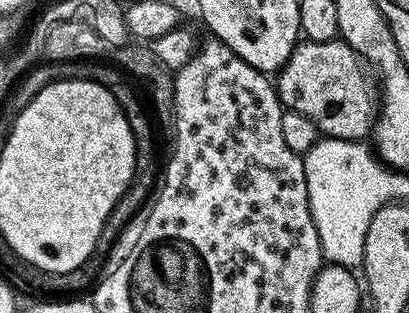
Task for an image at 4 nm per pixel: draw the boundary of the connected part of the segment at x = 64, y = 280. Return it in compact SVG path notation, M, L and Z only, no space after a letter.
M112 83L111 89L113 91L114 100L121 105L121 110L125 114L126 120L129 121L129 127L133 130L133 139L137 145L137 167L133 170L133 181L129 183L129 189L126 190L125 195L117 201L115 208L107 216L107 220L103 224L101 235L97 241L97 248L91 252L91 256L87 256L87 260L83 260L83 264L79 264L79 268L75 268L66 274L42 273L39 276L41 277L39 280L41 285L46 286L49 290L66 290L66 292L69 293L66 295L69 296L84 295L81 293L83 293L85 289L88 291L90 287L102 277L103 271L106 269L105 261L108 260L109 253L112 252L113 245L117 242L117 237L124 232L125 225L127 225L137 213L139 213L138 215L142 213L143 207L150 201L151 195L154 193L155 183L159 178L159 162L157 166L157 142L153 139L154 119L151 117L150 111L147 109L147 106L147 111L145 111L145 106L141 103L140 96L137 95L127 83Z

